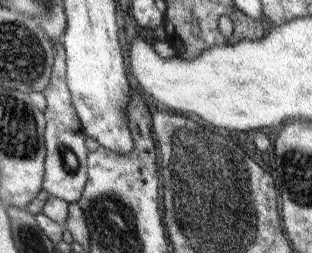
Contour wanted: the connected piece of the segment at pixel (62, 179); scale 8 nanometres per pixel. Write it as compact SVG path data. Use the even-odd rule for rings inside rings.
M56 39L54 45L57 53L54 56L54 67L52 77L48 85L42 93L46 96L46 109L43 114L46 118L45 127L45 146L46 159L44 172L44 191L50 196L57 197L69 204L77 202L82 197L84 186L87 182L88 171L88 148L85 145L86 134L83 131L82 123L78 119L74 105L72 105L72 97L66 81L66 54L64 46Z

